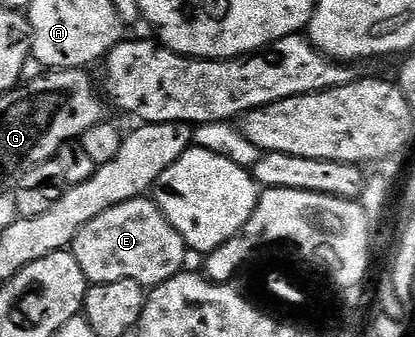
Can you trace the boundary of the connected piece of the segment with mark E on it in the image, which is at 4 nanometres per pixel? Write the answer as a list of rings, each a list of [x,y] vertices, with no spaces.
[[[149,197],[124,200],[104,212],[100,216],[92,216],[80,232],[76,232],[74,241],[68,247],[70,253],[76,256],[76,264],[84,272],[87,283],[90,286],[100,284],[116,284],[116,280],[136,280],[136,284],[147,288],[153,288],[164,284],[164,280],[172,280],[172,276],[183,273],[188,255],[188,247],[184,236],[172,228],[170,221],[164,216],[164,212]]]

